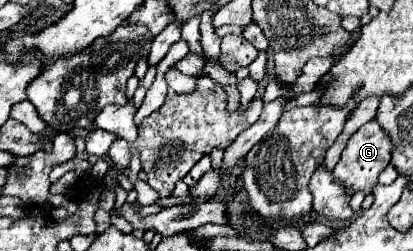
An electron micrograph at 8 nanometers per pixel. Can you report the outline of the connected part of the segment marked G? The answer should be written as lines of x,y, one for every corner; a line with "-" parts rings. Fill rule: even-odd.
371,120
365,126
361,126
347,142
347,146
341,154
341,160
337,162
337,166
333,170
333,178
343,184
345,192
349,192
349,194
363,192
365,196
369,196
373,192
373,188
377,186
377,176
383,172
383,168
389,162
391,162
391,140
381,130
381,126
375,120

